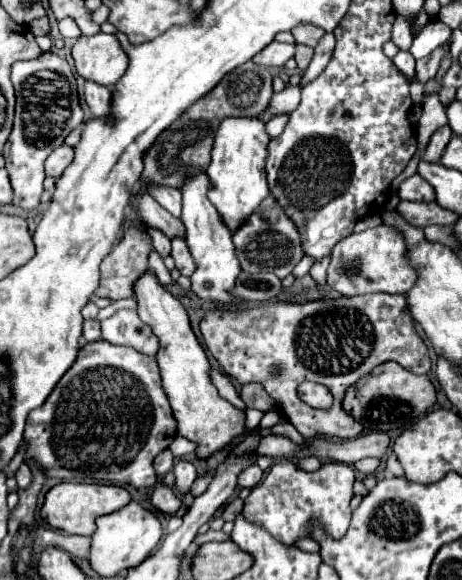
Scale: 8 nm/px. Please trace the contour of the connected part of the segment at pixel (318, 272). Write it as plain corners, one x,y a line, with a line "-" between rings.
325,257
323,261
321,261
321,265
317,263
317,265
313,265
313,269
311,269
311,277
319,283
319,285
325,285
325,277
327,277
327,265
329,265
329,257

